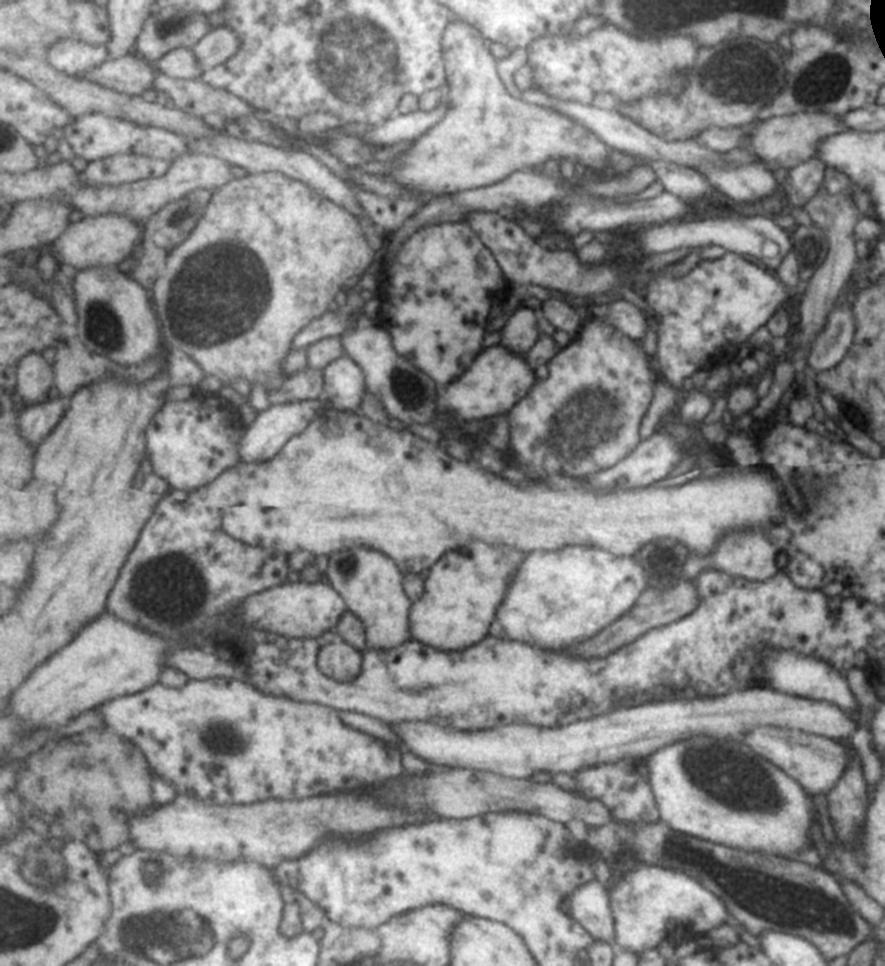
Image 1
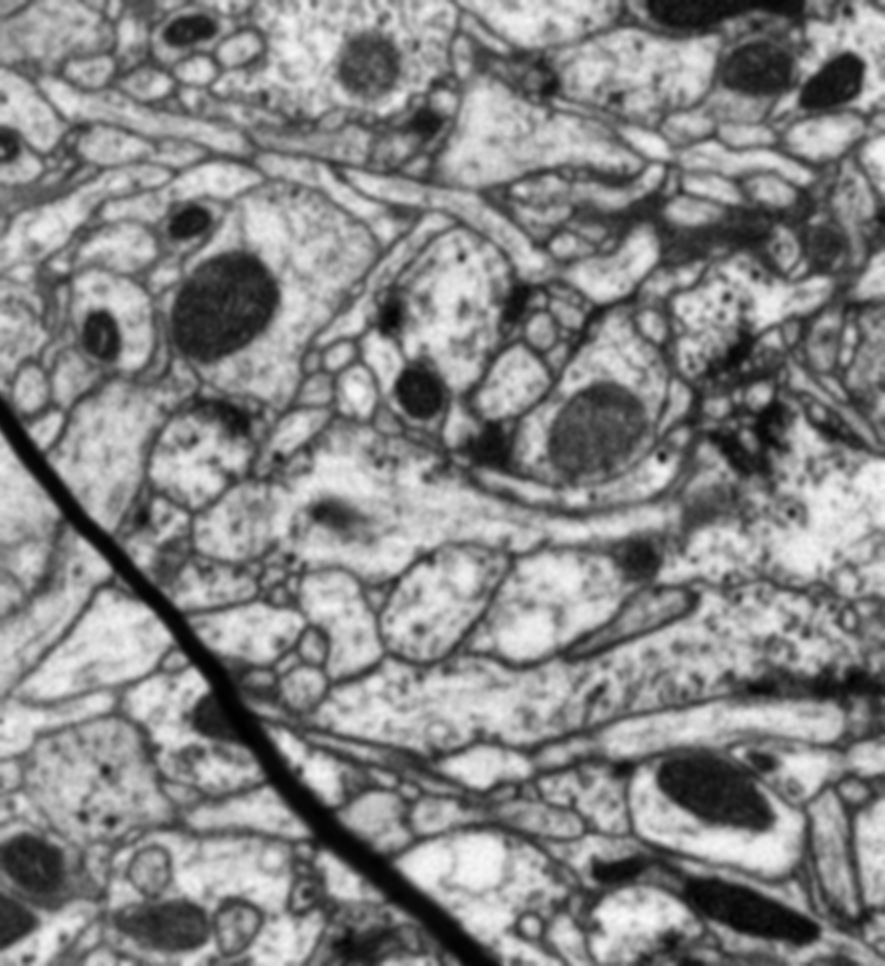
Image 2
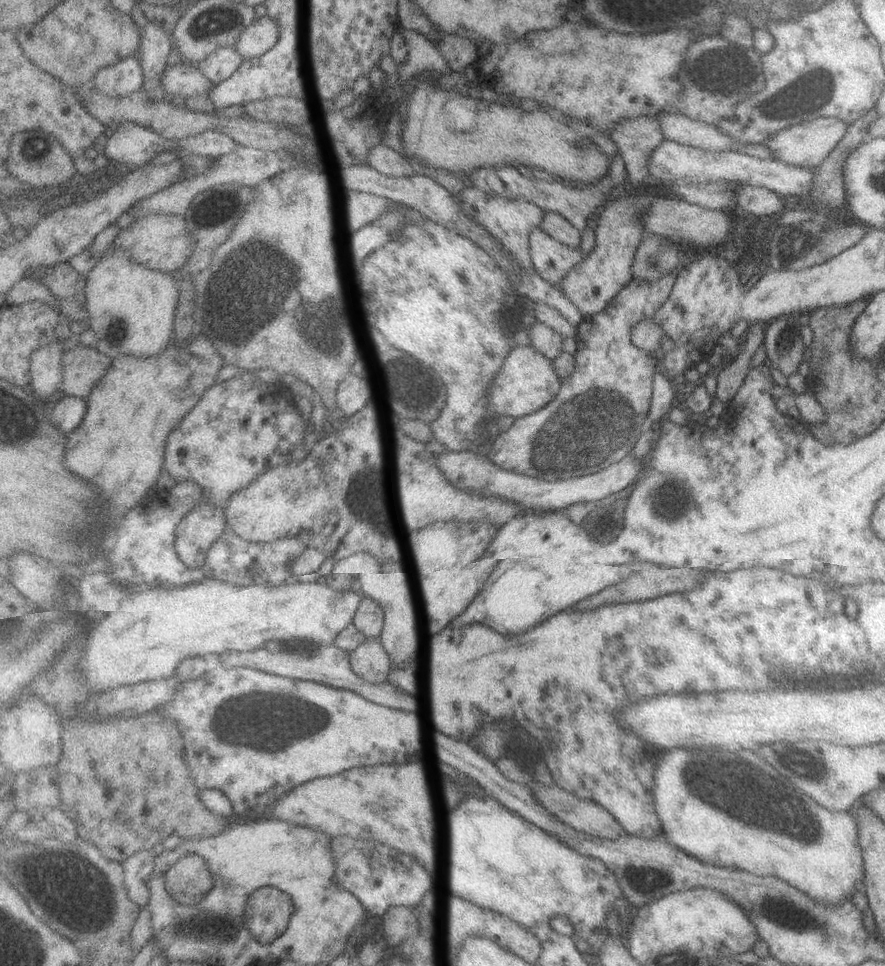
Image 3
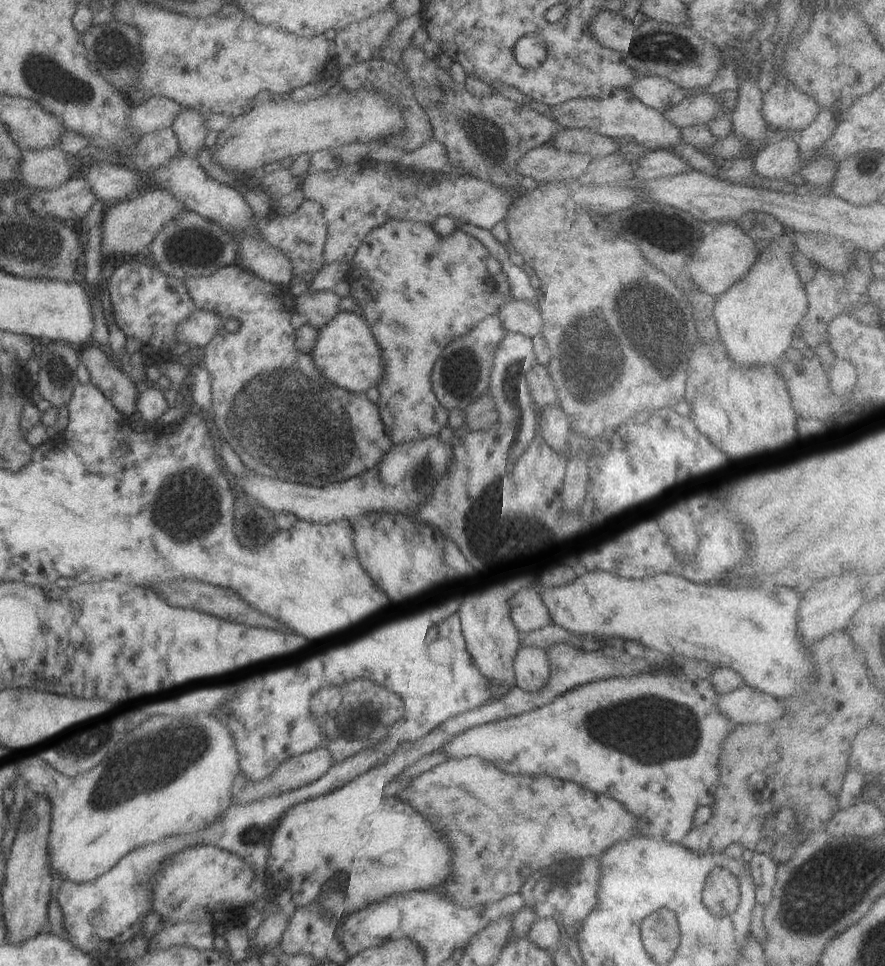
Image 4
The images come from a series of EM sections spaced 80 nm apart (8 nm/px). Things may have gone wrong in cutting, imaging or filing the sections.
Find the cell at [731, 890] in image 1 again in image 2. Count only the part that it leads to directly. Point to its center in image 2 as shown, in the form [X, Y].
[776, 921]

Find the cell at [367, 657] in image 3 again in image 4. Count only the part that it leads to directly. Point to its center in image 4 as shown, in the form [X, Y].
[530, 670]

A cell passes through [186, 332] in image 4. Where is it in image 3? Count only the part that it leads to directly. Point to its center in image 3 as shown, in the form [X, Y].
[648, 335]

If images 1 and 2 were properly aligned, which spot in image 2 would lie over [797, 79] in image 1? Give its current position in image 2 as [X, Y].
[811, 80]

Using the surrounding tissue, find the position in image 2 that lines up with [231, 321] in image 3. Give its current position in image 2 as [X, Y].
[202, 341]

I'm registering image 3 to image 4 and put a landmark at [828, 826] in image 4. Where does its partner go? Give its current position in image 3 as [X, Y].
[71, 825]

